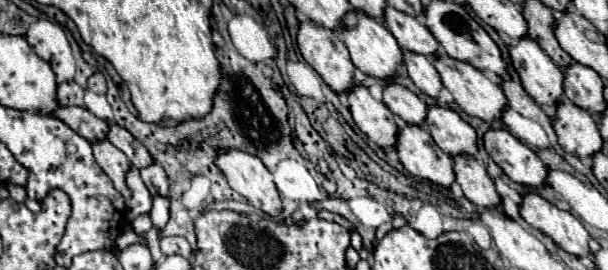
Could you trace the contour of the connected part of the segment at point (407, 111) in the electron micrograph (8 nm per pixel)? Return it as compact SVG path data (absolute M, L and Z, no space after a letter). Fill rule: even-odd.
M389 83L383 93L383 101L395 115L399 115L409 125L423 125L427 117L427 105L403 85Z

